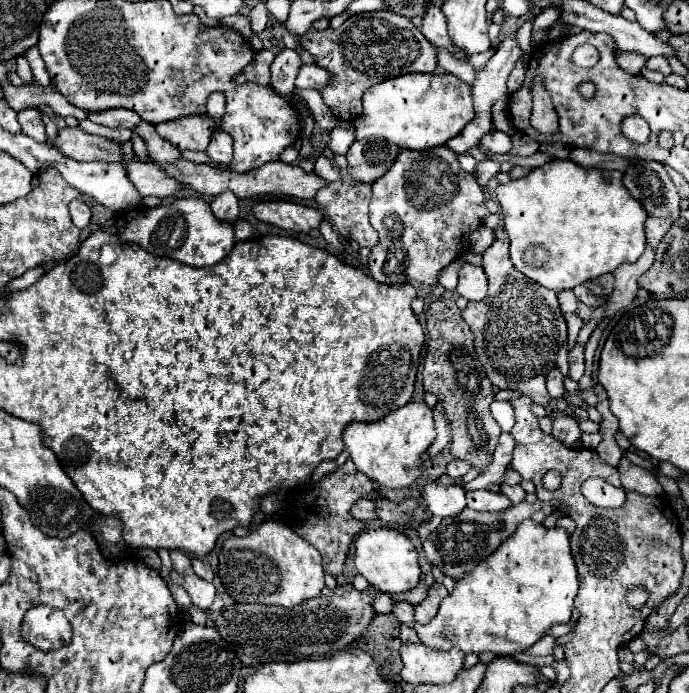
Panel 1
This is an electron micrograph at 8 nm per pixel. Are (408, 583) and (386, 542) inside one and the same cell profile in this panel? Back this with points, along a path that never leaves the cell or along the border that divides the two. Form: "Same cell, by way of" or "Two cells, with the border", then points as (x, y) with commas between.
Same cell, by way of (386, 566)

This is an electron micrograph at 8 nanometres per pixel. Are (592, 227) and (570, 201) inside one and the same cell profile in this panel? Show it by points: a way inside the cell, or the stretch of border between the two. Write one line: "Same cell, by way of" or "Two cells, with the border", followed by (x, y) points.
Same cell, by way of (584, 211)

